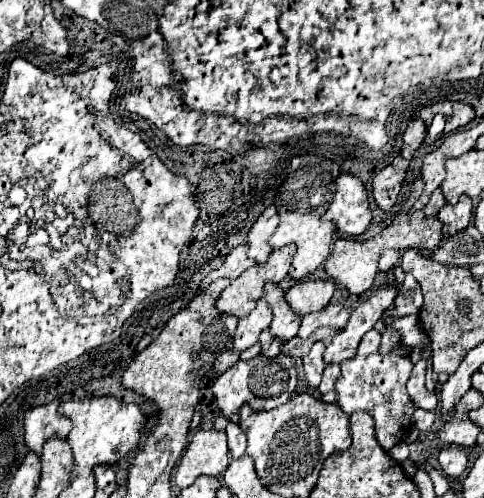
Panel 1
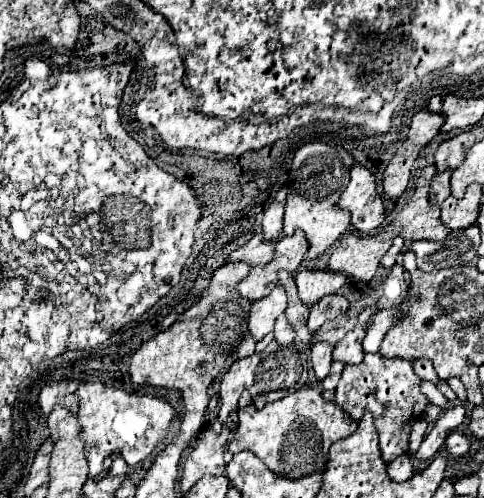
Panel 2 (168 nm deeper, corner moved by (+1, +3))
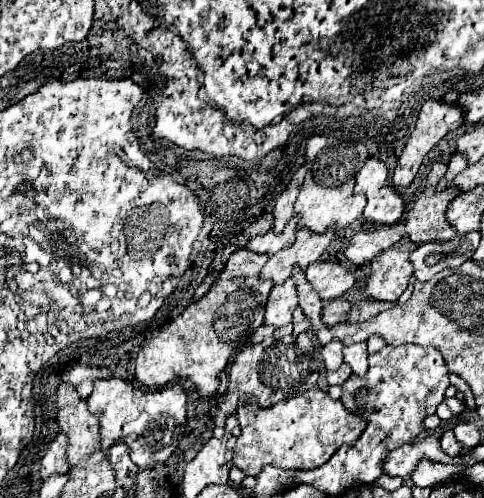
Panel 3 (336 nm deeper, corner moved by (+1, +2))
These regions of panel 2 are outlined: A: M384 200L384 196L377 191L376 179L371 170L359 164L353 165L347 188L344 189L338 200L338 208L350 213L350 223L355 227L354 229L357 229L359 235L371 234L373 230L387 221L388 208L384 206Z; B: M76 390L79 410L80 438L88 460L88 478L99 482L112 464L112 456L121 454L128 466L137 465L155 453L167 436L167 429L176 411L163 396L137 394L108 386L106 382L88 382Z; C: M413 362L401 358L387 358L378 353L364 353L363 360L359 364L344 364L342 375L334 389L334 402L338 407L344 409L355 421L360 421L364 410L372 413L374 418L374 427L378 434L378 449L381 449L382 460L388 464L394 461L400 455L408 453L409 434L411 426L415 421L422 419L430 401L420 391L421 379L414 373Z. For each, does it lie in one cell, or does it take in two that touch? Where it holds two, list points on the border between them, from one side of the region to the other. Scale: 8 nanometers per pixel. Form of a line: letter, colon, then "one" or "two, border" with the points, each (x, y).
A: one
B: one
C: one

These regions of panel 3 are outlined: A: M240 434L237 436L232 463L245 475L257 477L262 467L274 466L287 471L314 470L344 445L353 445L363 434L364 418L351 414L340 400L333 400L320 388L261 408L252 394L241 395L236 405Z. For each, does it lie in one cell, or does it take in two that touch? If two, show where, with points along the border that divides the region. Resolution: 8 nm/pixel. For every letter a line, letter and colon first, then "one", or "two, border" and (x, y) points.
A: one

